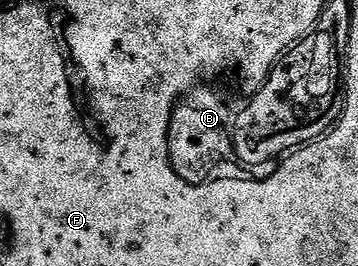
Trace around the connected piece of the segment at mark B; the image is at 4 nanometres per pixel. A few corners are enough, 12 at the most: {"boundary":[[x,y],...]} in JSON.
{"boundary":[[234,63],[175,95],[167,171],[183,187],[239,183]]}

